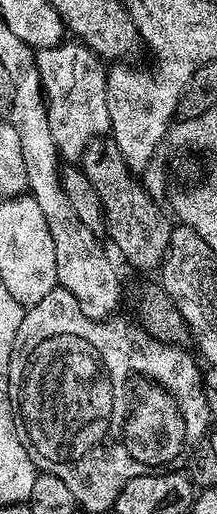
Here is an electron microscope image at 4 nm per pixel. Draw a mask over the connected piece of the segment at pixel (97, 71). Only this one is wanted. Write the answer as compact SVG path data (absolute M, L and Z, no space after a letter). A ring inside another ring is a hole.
M68 39L49 49L39 50L36 66L40 72L40 85L46 94L50 131L54 135L56 150L65 162L79 162L91 141L105 136L112 128L105 62L87 45Z

